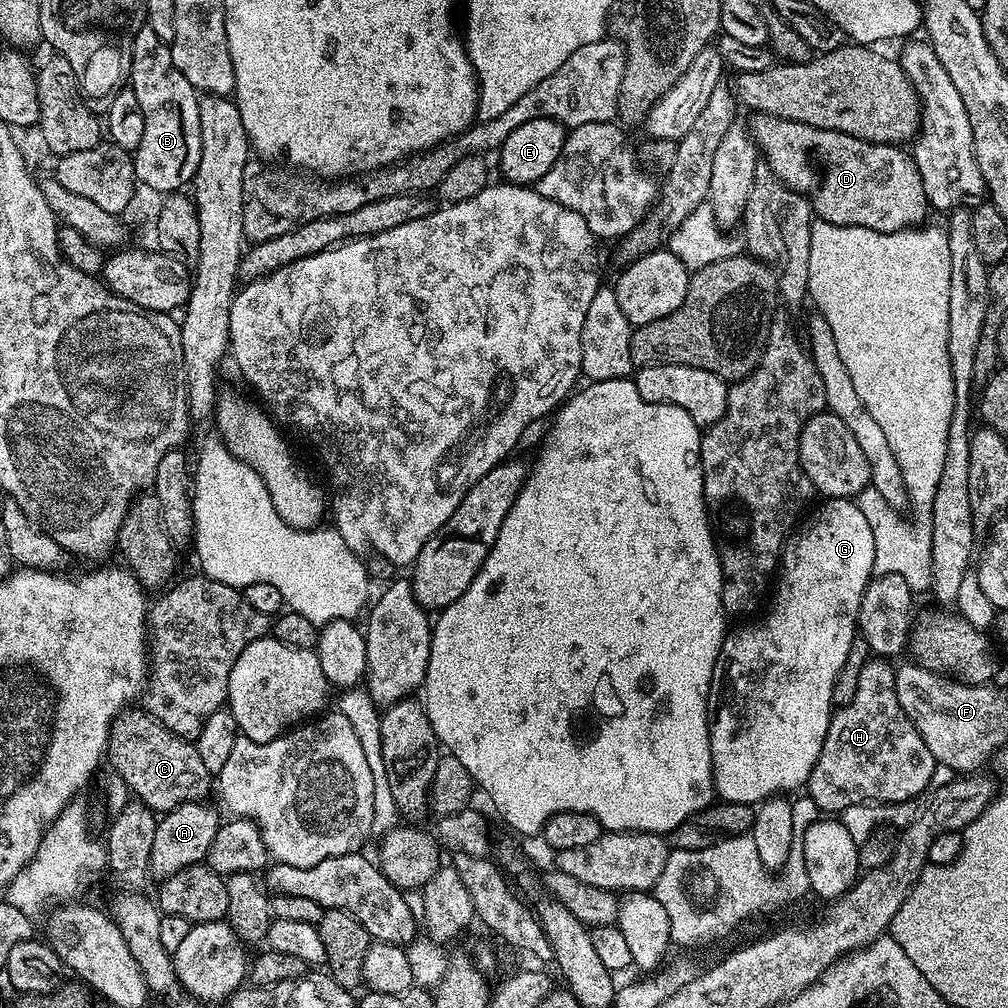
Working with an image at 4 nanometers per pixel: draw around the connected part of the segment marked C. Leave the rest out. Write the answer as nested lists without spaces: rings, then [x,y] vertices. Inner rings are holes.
[[[124,710],[112,721],[112,733],[108,736],[107,759],[121,776],[123,787],[139,803],[145,804],[157,814],[171,811],[178,804],[203,801],[208,787],[213,787],[213,777],[202,766],[198,750],[191,739],[177,736],[165,724],[159,724],[147,711]]]

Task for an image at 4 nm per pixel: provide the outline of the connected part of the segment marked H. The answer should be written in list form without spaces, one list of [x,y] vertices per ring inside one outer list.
[[[869,658],[858,677],[858,694],[854,694],[854,702],[839,705],[832,713],[826,742],[822,742],[818,762],[814,762],[814,770],[806,781],[806,795],[817,803],[821,813],[841,814],[850,806],[869,802],[884,805],[912,802],[919,792],[929,791],[936,759],[930,750],[926,750],[926,742],[922,742],[911,718],[902,710],[894,690],[896,673],[893,665],[888,664],[891,663],[884,658]]]

